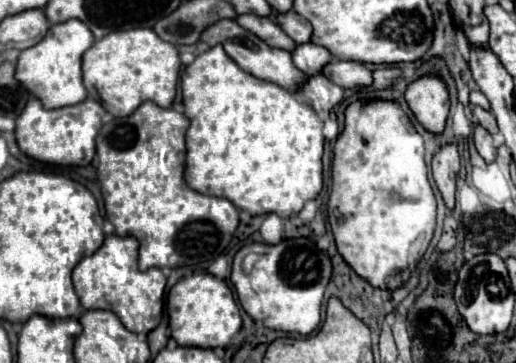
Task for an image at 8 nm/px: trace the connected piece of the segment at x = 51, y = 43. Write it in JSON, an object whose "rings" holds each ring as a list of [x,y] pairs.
{"rings":[[[66,20],[52,24],[42,42],[20,52],[16,64],[16,80],[34,96],[38,96],[44,108],[64,108],[78,104],[86,98],[82,84],[82,56],[94,44],[92,32],[82,20]]]}

